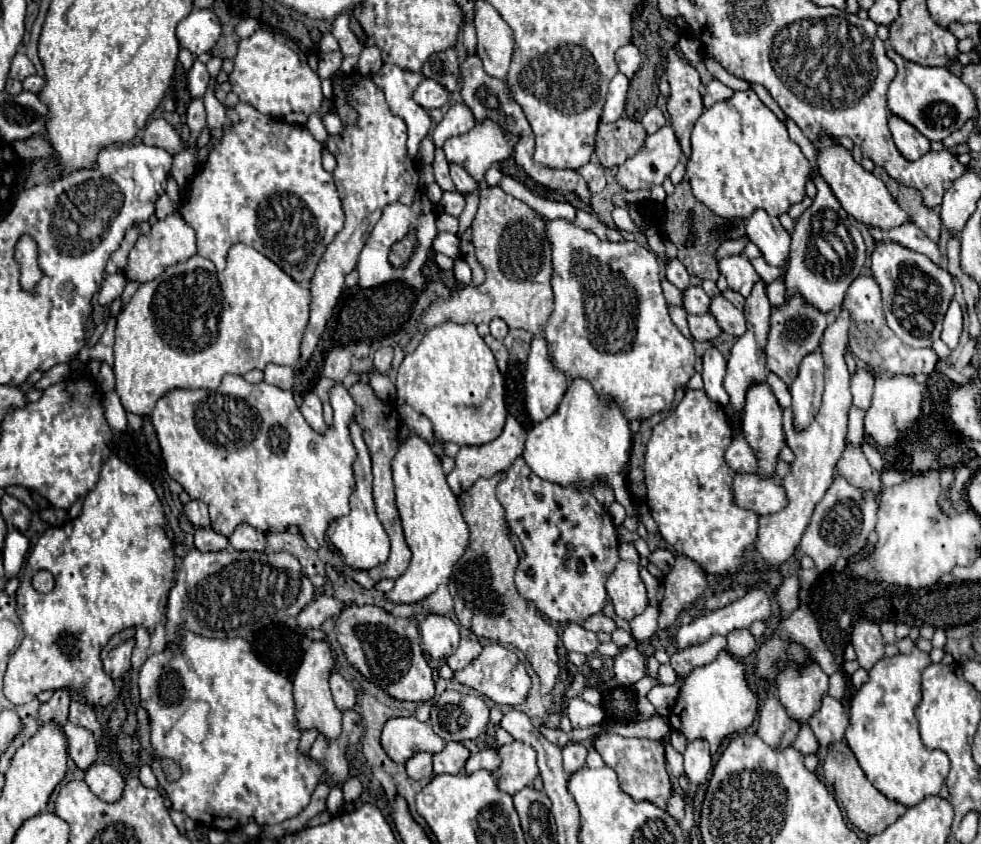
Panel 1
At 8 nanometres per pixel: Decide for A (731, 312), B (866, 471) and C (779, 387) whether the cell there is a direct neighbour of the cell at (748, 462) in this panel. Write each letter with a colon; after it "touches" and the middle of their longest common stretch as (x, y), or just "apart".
A: apart
B: apart
C: apart

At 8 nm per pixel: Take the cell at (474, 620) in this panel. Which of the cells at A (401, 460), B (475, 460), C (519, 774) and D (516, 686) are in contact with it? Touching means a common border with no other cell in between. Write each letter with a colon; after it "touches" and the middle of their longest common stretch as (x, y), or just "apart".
A: touches (468, 537)
B: touches (478, 479)
C: apart
D: touches (501, 644)

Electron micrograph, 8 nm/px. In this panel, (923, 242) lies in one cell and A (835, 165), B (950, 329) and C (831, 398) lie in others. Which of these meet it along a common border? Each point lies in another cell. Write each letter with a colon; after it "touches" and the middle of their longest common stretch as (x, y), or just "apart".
A: touches (890, 229)
B: apart
C: apart

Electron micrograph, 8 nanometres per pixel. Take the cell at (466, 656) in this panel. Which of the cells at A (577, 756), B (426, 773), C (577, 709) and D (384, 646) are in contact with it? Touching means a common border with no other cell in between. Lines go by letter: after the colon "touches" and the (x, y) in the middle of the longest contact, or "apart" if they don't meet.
A: apart
B: apart
C: apart
D: apart

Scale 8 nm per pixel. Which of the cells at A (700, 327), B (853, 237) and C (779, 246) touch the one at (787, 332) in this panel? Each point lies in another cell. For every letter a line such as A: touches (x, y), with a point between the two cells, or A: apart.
A: apart
B: touches (809, 302)
C: apart

